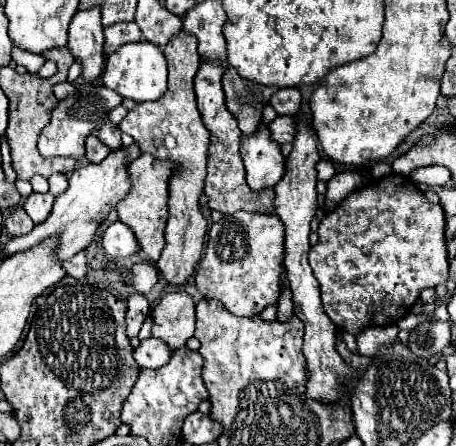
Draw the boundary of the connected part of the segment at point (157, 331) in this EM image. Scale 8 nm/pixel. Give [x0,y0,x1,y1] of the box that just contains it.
[152,292,194,352]

